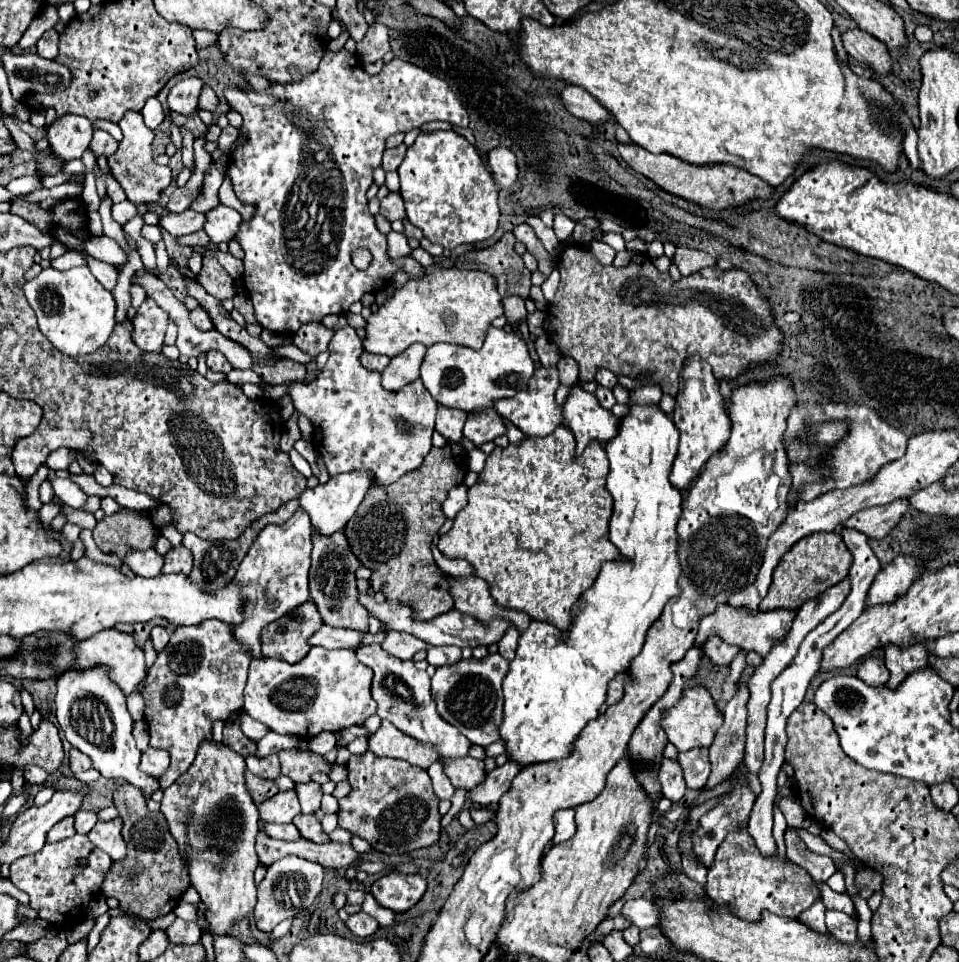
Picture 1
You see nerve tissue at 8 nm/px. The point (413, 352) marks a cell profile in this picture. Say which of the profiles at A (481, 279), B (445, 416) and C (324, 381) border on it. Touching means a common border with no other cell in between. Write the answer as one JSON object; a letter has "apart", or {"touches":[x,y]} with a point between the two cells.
{"A":{"touches":[410,346]},"B":"apart","C":{"touches":[395,390]}}

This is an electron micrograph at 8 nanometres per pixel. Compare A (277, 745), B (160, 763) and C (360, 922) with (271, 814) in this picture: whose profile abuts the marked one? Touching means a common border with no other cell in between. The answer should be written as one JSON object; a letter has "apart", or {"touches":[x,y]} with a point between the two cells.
{"A":"apart","B":"apart","C":"apart"}

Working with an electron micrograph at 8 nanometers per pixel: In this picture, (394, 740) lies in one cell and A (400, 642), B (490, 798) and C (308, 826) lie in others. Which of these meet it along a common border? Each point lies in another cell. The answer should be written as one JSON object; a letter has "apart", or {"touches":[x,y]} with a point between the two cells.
{"A":"apart","B":"apart","C":"apart"}

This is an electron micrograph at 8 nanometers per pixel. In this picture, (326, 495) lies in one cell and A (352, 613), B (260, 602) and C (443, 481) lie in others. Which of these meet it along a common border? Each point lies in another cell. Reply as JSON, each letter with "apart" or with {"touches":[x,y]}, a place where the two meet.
{"A":{"touches":[326,534]},"B":{"touches":[308,517]},"C":{"touches":[358,506]}}

